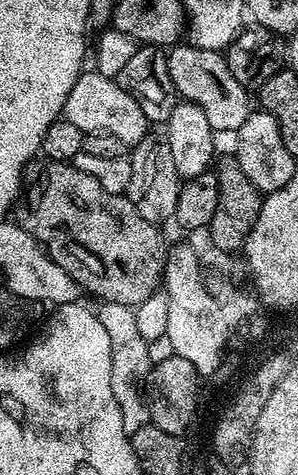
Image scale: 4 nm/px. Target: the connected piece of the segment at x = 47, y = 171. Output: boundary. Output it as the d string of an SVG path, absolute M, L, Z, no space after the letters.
M46 157L28 163L25 179L25 194L21 199L22 227L46 248L53 262L72 275L80 288L87 290L88 287L103 303L120 303L132 309L160 288L168 244L163 244L163 235L159 232L162 230L145 221L126 195L105 193L105 189L101 189L101 181L97 181L97 177L89 177L89 173L81 173L74 162L62 163Z

